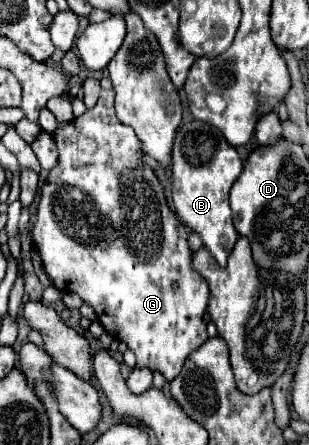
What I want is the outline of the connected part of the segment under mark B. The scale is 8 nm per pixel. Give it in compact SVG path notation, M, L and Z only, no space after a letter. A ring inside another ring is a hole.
M192 120L176 132L172 152L172 202L188 232L194 232L202 238L204 248L220 268L226 268L226 260L238 240L238 232L232 224L228 192L240 172L242 160L236 148L232 148L222 132L218 132L218 128Z

